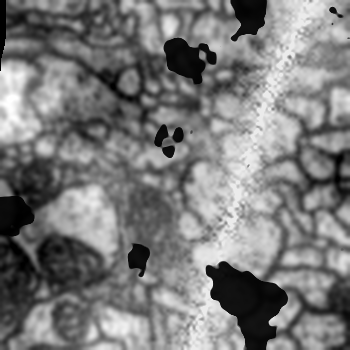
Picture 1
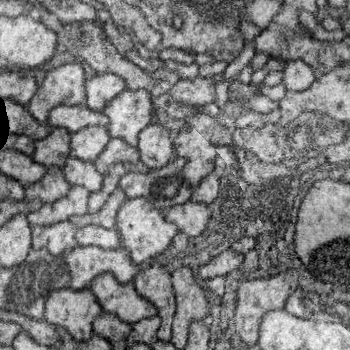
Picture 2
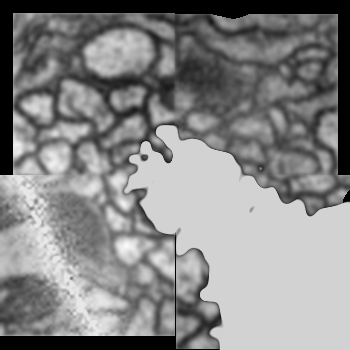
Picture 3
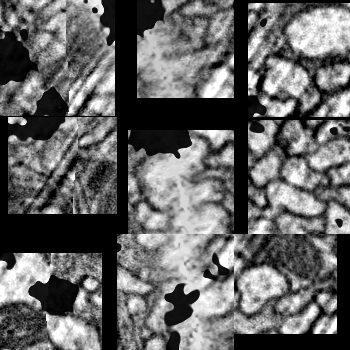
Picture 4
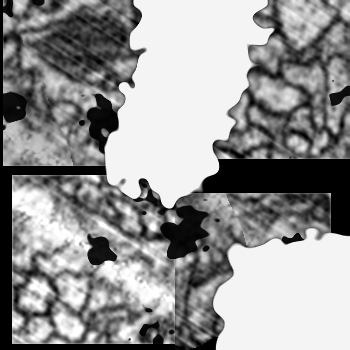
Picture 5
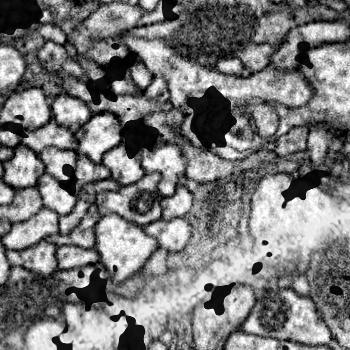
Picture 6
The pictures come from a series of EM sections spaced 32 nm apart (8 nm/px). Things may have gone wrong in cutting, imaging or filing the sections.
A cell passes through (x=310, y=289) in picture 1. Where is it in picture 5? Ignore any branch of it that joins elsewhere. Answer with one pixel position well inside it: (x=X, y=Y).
(x=265, y=53)

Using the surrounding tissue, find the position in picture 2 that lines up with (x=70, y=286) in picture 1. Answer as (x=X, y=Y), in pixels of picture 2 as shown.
(x=339, y=283)

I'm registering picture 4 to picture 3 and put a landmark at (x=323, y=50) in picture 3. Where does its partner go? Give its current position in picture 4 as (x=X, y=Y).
(x=209, y=4)

